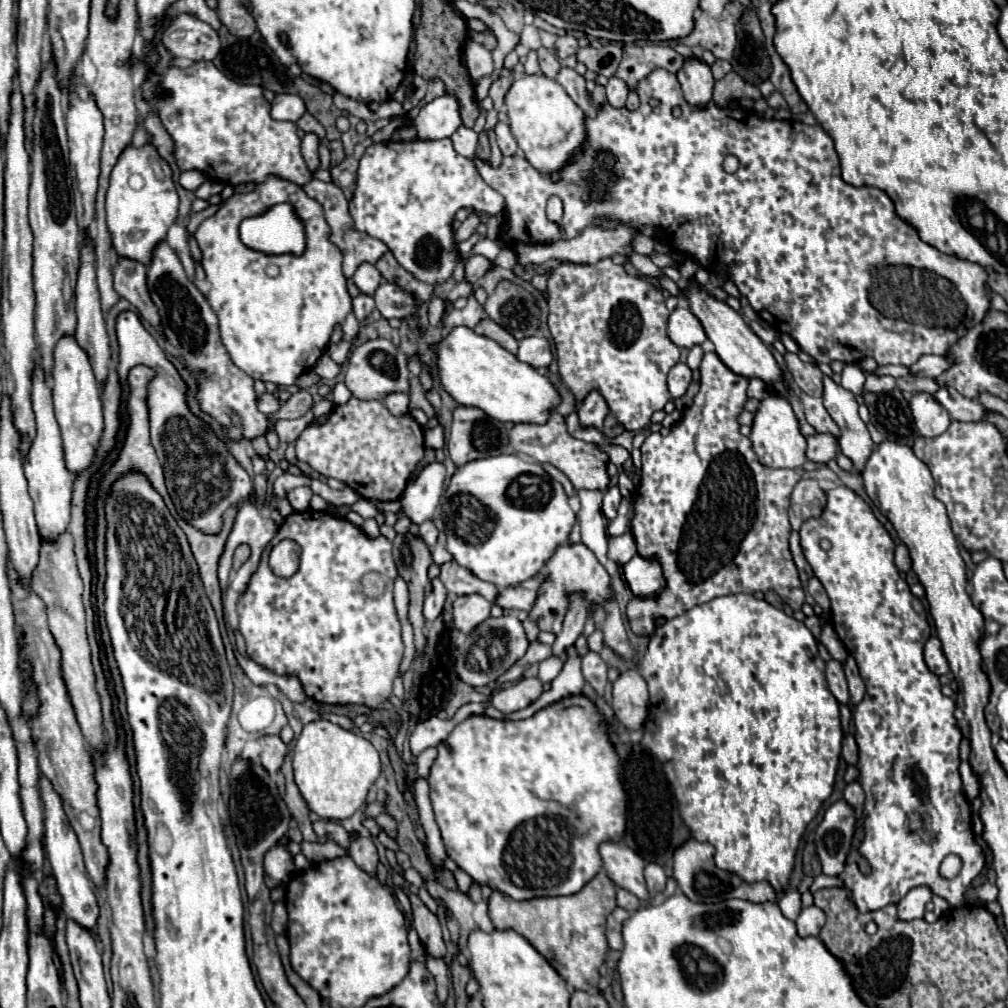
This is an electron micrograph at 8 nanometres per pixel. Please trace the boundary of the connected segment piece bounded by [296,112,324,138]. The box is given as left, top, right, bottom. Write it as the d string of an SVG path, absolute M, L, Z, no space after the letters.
M308 112L296 122L296 126L300 128L300 130L304 130L304 132L314 132L314 134L318 134L320 138L324 138L324 128L318 124L318 120L314 118L314 116L310 116Z

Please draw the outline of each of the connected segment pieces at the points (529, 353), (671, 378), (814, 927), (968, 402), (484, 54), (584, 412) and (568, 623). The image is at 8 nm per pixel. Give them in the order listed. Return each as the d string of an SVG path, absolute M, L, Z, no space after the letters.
M540 336L524 338L518 346L516 358L524 364L530 364L532 368L546 368L552 362L550 344L546 338L540 338Z
M678 362L676 366L672 366L668 372L668 390L670 390L672 398L680 398L686 392L690 380L692 380L692 372L686 364Z
M810 906L810 908L804 908L800 912L800 916L796 918L796 930L798 930L798 936L806 938L806 936L818 936L820 928L824 926L824 912L816 906Z
M942 386L934 394L934 398L948 410L950 418L958 422L978 422L984 420L988 414L988 410L978 400L958 394L958 390L954 390L952 386Z
M468 40L462 52L462 62L468 68L468 74L474 82L478 82L480 78L492 74L494 64L492 64L492 54L478 42Z
M590 392L590 396L582 402L580 410L578 410L578 418L580 418L580 426L582 428L602 428L602 422L608 414L608 406L604 402L604 398L598 392Z
M578 594L572 596L572 598L570 598L568 614L566 614L566 618L564 618L564 628L562 628L562 632L556 636L556 642L552 644L552 654L554 654L554 656L562 656L562 654L566 652L566 648L574 646L576 638L582 634L586 616L588 616L588 606L586 606L586 602L582 600L582 596L578 596Z

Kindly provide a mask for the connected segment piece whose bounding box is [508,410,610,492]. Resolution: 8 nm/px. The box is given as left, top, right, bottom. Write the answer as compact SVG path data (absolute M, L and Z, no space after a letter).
M556 410L550 412L548 422L542 426L514 424L508 436L510 436L510 446L514 448L514 452L526 454L540 464L548 462L548 464L556 466L560 472L564 472L568 476L568 480L574 484L576 490L600 490L600 492L604 492L608 488L608 482L610 482L610 478L606 474L608 456L604 452L600 452L594 444L572 438L566 432L564 416L560 416Z

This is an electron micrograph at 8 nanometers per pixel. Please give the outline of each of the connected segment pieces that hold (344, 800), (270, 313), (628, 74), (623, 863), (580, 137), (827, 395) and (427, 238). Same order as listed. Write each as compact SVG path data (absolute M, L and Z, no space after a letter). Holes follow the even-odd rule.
M328 720L306 724L296 740L292 756L294 782L306 806L322 820L350 818L366 802L370 786L380 776L380 758L376 748L362 736Z
M270 176L266 182L258 184L252 192L230 196L228 200L222 202L222 208L214 216L206 218L198 226L194 238L202 250L202 266L206 272L206 280L210 282L208 302L220 318L222 342L232 362L254 380L274 382L276 386L294 384L296 378L302 372L310 370L316 364L316 360L322 356L334 324L342 324L344 318L352 312L352 298L346 290L346 278L342 276L342 252L338 250L336 244L328 240L328 236L330 236L330 228L324 220L322 206L316 200L308 198L298 184L286 182L276 176ZM280 202L290 202L296 208L298 216L304 220L308 242L306 242L306 252L302 256L292 256L292 254L266 256L262 252L254 252L242 246L240 242L238 222L248 216L256 216L262 210Z
M643 43L646 44L644 46L636 46L636 44L624 46L624 58L616 72L616 76L622 78L630 86L630 90L634 90L638 80L648 76L654 68L666 68L668 72L678 72L684 60L668 44Z
M602 842L598 852L602 856L608 878L616 886L636 894L640 900L650 900L642 876L644 860L638 854L634 854L634 850L620 842Z
M524 74L514 78L506 94L506 108L510 130L518 146L528 162L544 174L560 170L584 142L584 112L572 102L558 82L544 74Z
M824 378L824 406L840 428L840 452L852 460L854 472L862 474L874 442L866 430L866 424L858 416L854 394L844 390L832 378Z
M412 140L412 142L382 142L382 144L370 144L360 158L358 174L356 174L356 190L350 200L350 216L354 220L354 230L366 232L372 238L382 240L394 258L412 272L418 280L430 282L430 284L442 284L452 276L456 254L458 250L452 246L452 220L454 214L460 208L468 208L478 214L496 216L504 208L502 196L492 190L474 164L460 156L452 148L452 140Z

